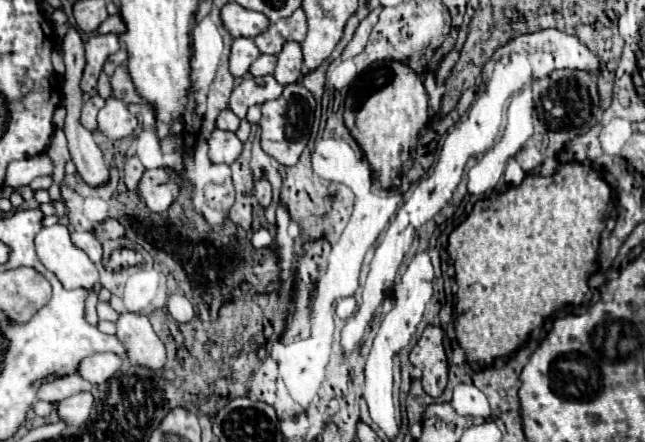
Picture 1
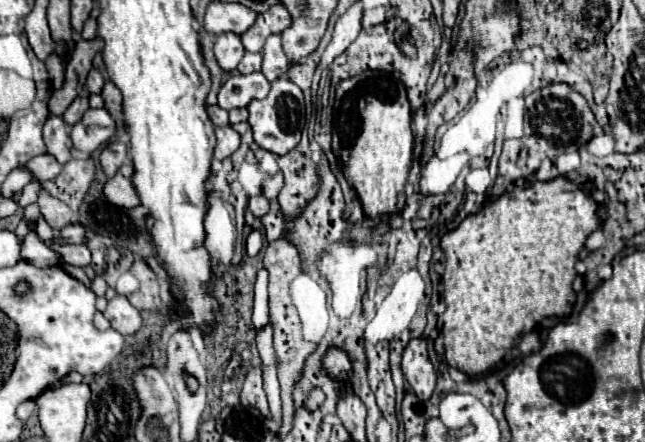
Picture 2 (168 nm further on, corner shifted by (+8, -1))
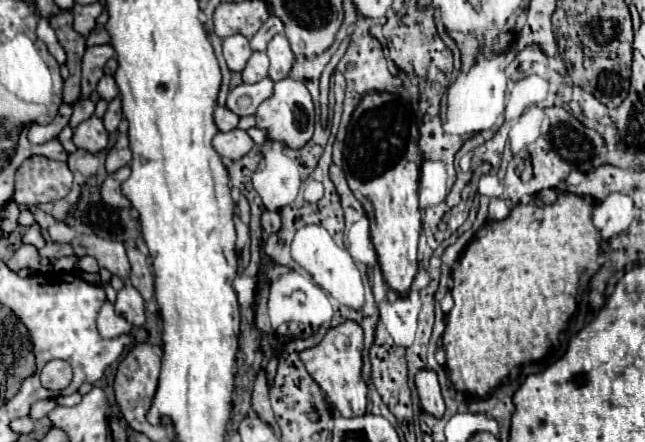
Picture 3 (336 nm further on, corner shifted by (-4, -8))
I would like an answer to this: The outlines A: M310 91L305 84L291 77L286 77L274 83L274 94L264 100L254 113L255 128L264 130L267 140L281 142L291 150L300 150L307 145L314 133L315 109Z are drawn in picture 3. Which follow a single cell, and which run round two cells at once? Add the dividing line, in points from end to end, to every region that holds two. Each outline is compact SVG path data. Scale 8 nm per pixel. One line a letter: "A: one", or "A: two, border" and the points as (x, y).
A: one

